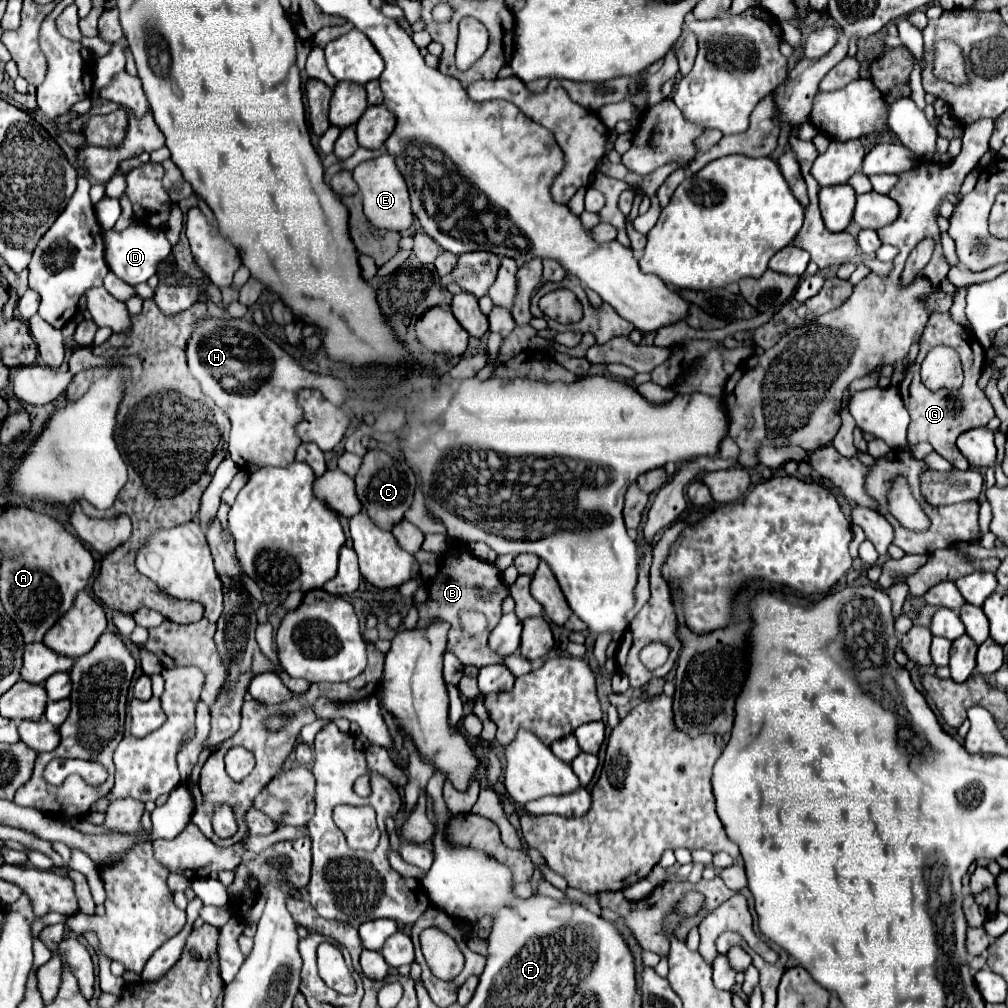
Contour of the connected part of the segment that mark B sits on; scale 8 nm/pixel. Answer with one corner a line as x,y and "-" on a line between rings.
466,548
452,550
444,558
440,568
442,570
438,570
436,578
432,580
428,600
418,606
420,628
428,626
432,618
442,618
450,622
448,652
456,654
462,664
474,664
474,666
500,664
502,656
496,656
496,652
488,648
488,634
498,624
502,616
500,604
508,596
508,584
502,582
500,570
490,562
478,560

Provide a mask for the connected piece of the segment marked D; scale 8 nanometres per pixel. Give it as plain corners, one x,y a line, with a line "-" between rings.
132,222
122,232
118,232
118,230
104,232
104,248
106,248
106,264
108,264
108,268
120,280
134,286
134,284
146,282
152,274
156,274
158,262
164,260
170,254
172,244
168,242
164,228
152,228
152,226
146,226
142,222

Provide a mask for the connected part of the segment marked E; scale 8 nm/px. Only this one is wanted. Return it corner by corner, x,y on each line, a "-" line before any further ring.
382,154
380,158
366,160
354,168
354,180
360,188
362,202
364,202
364,214
368,216
370,224
382,230
396,230
404,232
412,226
414,214
410,210
410,198
404,178
400,176
394,160
390,154

